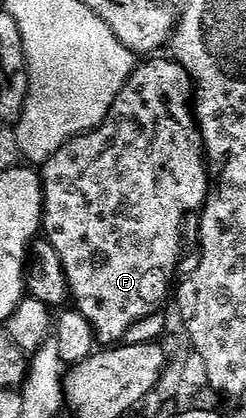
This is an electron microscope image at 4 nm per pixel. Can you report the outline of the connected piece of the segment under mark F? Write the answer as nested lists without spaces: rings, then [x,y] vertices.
[[[146,59],[146,61],[135,68],[132,76],[126,80],[125,87],[120,91],[120,95],[116,95],[116,99],[112,103],[112,107],[108,111],[106,120],[101,125],[97,125],[94,129],[88,133],[81,133],[78,137],[74,137],[68,143],[64,143],[64,147],[60,147],[60,151],[56,151],[50,156],[46,162],[41,166],[40,176],[42,179],[42,227],[41,232],[44,234],[45,240],[52,243],[52,247],[56,247],[56,251],[60,255],[60,259],[64,263],[64,271],[66,272],[66,278],[70,284],[70,297],[72,298],[73,308],[80,311],[80,315],[84,315],[84,319],[88,319],[88,323],[92,323],[92,331],[98,337],[98,344],[102,347],[113,347],[123,340],[122,337],[130,328],[133,327],[137,321],[142,321],[145,317],[150,317],[154,312],[156,314],[166,305],[168,298],[172,293],[172,285],[170,289],[170,280],[174,277],[174,272],[178,269],[178,260],[182,257],[182,224],[186,221],[186,216],[189,213],[197,214],[201,210],[202,206],[206,203],[206,197],[210,194],[212,188],[212,178],[210,170],[208,168],[208,162],[206,159],[205,152],[202,147],[202,133],[198,129],[198,122],[194,119],[194,110],[192,108],[192,82],[190,76],[184,71],[184,67],[178,64],[173,59],[167,59],[167,61],[154,61],[158,59]]]

